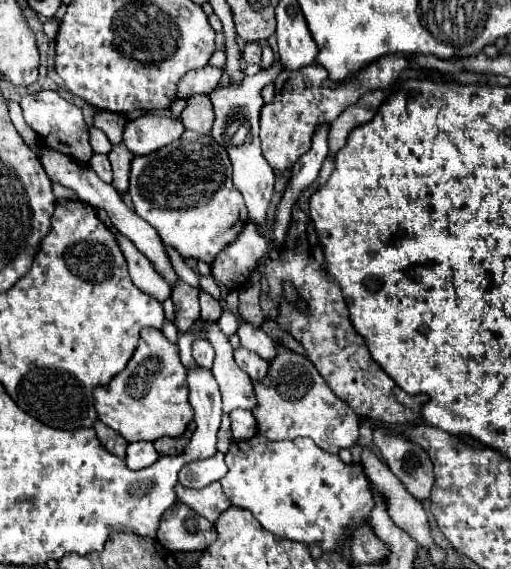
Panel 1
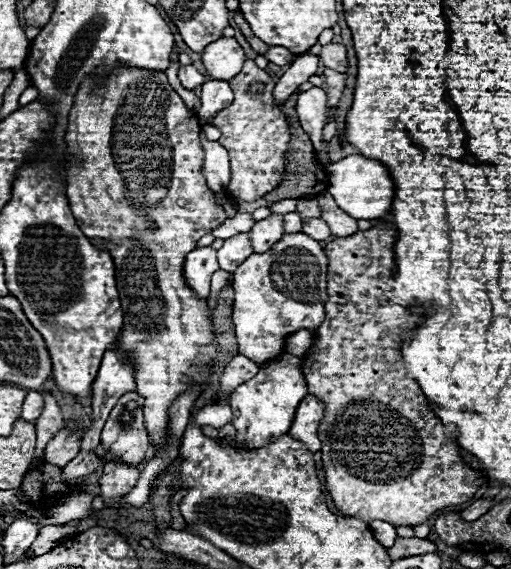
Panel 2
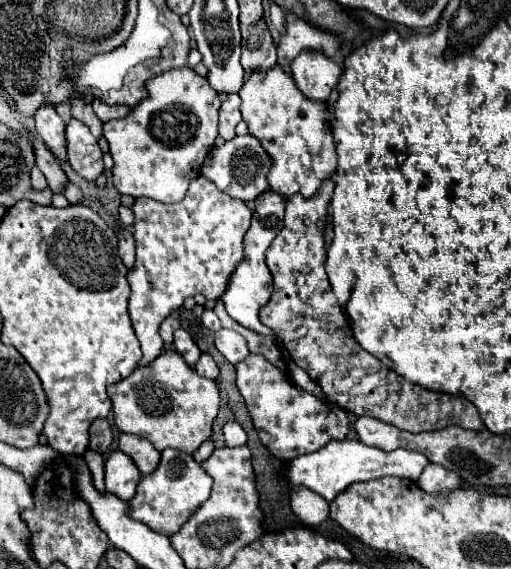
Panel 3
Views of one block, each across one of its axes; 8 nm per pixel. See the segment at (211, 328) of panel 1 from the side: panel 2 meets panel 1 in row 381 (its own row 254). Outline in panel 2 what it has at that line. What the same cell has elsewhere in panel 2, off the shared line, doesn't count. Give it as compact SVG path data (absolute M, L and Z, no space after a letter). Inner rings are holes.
M236 234L228 240L224 240L224 246L216 252L220 268L226 272L234 272L242 260L246 260L252 254L248 234Z

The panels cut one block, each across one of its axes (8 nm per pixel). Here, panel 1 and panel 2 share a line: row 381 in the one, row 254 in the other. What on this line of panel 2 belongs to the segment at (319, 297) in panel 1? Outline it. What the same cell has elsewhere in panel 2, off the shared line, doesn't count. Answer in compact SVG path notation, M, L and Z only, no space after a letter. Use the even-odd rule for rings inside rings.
M378 222L364 232L336 238L324 246L328 258L326 318L314 330L314 342L302 356L302 372L308 382L308 392L326 404L318 432L322 440L326 488L336 508L344 516L360 518L368 524L372 520L384 520L394 526L418 526L446 506L458 506L472 500L482 486L484 476L462 462L458 454L460 448L452 438L452 428L436 418L418 382L410 378L404 364L400 364L400 346L402 338L406 338L404 328L410 332L410 328L420 324L422 312L418 308L402 310L398 304L390 304L382 298L384 280L394 268L392 248L396 238L398 232L394 230L394 224Z

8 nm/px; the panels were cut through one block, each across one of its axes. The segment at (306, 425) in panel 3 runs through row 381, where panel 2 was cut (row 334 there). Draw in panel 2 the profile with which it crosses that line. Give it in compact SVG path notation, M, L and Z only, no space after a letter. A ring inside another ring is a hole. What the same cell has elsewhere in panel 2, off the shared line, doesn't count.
M298 232L294 236L282 236L274 248L266 254L252 254L234 272L234 312L232 320L236 326L238 350L256 364L264 364L282 354L284 342L290 334L302 328L318 328L324 320L324 300L326 300L326 254L322 246L310 236Z

